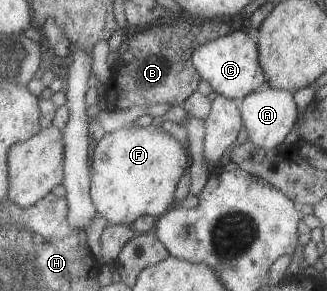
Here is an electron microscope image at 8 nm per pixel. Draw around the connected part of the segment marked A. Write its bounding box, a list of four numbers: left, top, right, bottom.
[239,86,299,149]

